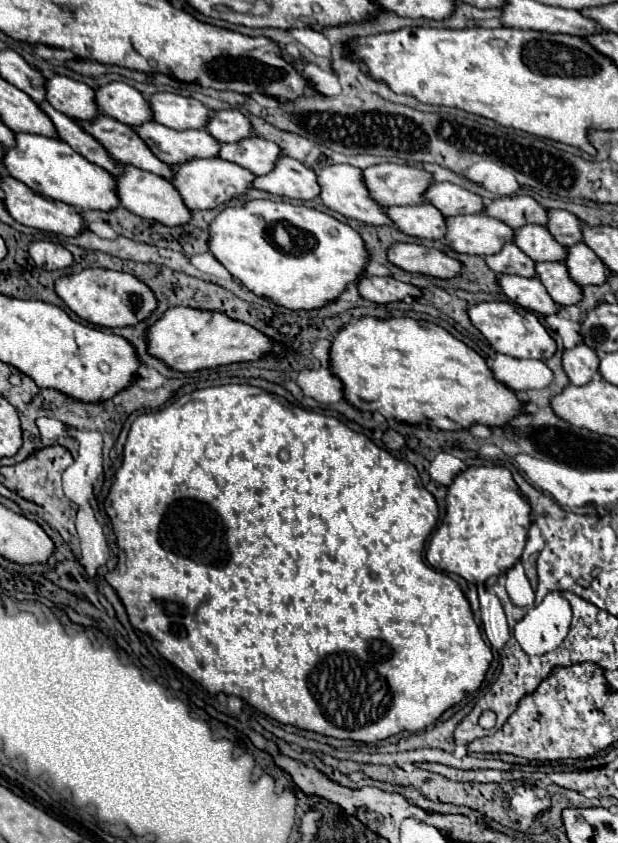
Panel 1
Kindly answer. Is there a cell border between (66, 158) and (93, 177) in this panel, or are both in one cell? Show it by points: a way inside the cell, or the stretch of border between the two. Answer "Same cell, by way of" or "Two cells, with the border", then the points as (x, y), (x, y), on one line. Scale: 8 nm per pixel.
Same cell, by way of (80, 179)

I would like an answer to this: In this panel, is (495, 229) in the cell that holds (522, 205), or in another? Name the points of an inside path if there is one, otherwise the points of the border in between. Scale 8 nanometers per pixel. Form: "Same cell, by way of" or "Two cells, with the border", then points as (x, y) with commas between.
Two cells, with the border (484, 213), (487, 216), (491, 216), (491, 218), (501, 220), (501, 222), (515, 230)

